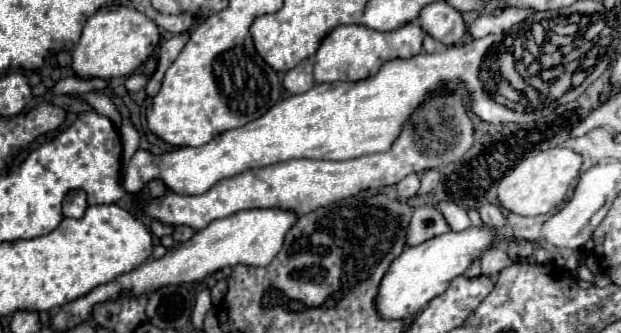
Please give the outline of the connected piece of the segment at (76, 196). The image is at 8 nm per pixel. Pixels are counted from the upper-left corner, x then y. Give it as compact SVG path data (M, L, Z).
M70 191L66 197L64 197L64 203L62 203L62 213L64 217L72 217L72 219L80 219L86 211L88 203L86 203L86 193L84 191Z

